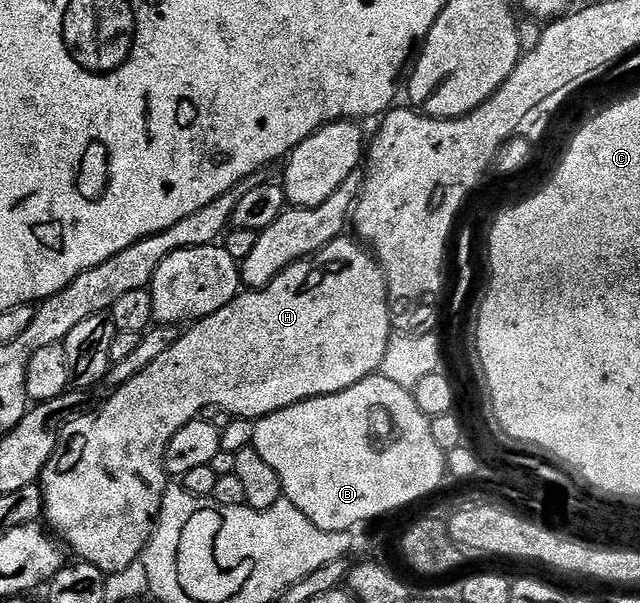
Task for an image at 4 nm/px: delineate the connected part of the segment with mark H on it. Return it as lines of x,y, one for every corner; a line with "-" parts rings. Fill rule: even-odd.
342,237
331,241
313,255
308,255
306,259
300,259
295,265
283,269
283,273
279,273
279,277
275,277
275,281
271,281
271,285
267,285
263,289
242,290
231,302
223,305
223,309
211,313
206,319
196,320
188,329
182,330
178,334
175,345
171,345
171,349
167,349
167,353
162,353
157,360
151,361
151,365
147,365
147,369
143,369
143,373
139,373
139,377
131,377
131,381
116,388
116,391
110,394
113,396
102,407
100,404
88,415
81,415
61,428
59,449
53,454
51,461
47,461
39,480
41,492
45,494
44,518
49,519
48,526
51,528
52,534
72,554
74,551
77,554
74,556
78,560
93,563
100,571
108,573
127,569
127,565
138,562
144,556
145,546
149,544
149,539
153,536
153,528
157,522
157,516
161,514
161,502
167,486
165,470
167,445
171,441
171,437
175,437
175,433
179,433
179,429
183,429
183,425
187,425
192,419
205,413
208,407
222,407
223,410
230,411
228,413
230,416
256,421
263,418
264,415
270,415
279,409
287,409
305,399
314,399
320,395
334,395
343,389
351,389
351,385
380,372
383,353
387,353
387,345
394,330
393,315
389,312
389,290
385,284
385,273
376,258
353,237

